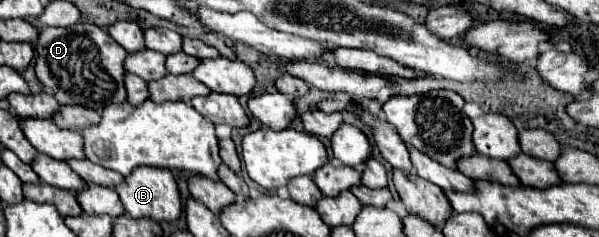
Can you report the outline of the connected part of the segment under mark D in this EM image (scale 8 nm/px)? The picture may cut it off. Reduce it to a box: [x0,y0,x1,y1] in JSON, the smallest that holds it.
[34,22,128,112]

